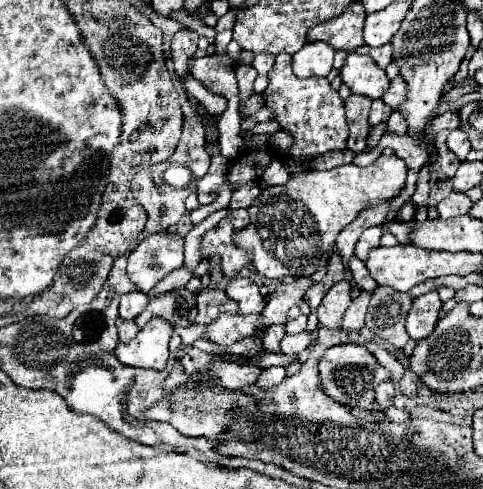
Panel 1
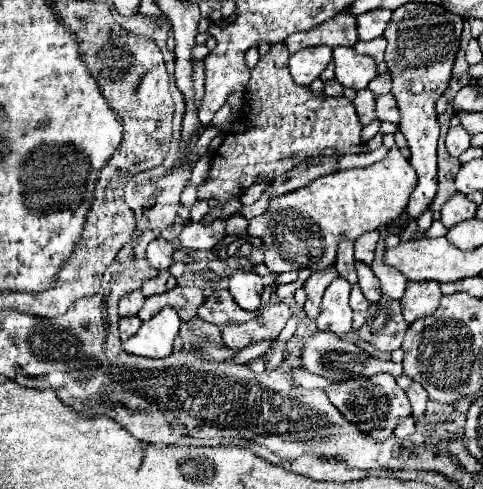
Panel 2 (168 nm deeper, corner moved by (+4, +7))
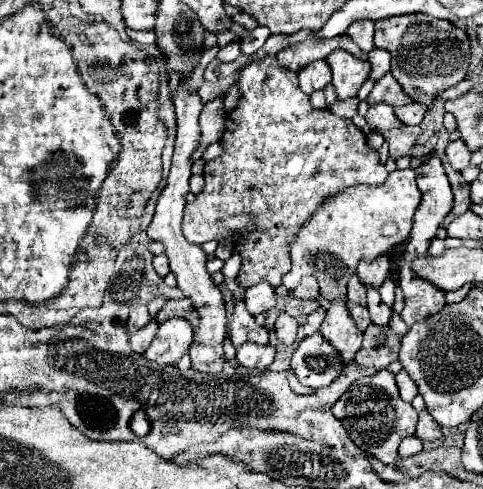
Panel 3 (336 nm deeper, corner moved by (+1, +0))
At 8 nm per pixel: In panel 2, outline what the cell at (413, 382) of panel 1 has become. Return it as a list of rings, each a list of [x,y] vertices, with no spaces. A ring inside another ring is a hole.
[[[412,382],[412,386],[406,390],[406,394],[408,394],[408,400],[410,400],[410,404],[412,404],[412,414],[414,414],[414,418],[420,418],[420,416],[424,414],[424,410],[426,410],[426,398],[428,398],[426,390],[422,388],[422,384]]]

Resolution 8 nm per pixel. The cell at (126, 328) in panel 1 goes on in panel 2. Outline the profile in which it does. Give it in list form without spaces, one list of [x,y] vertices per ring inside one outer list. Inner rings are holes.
[[[126,316],[126,318],[120,318],[120,338],[126,340],[130,338],[138,328],[142,326],[142,322],[136,318],[136,316]]]

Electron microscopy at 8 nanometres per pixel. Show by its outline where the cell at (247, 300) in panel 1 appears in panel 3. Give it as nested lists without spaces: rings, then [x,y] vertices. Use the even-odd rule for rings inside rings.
[[[257,283],[245,291],[245,305],[251,315],[259,315],[277,307],[275,291],[269,283]]]

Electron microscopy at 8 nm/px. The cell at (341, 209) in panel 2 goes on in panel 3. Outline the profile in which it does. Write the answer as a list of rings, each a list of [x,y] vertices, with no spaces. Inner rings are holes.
[[[395,169],[393,173],[389,173],[387,181],[383,185],[357,185],[357,187],[349,187],[347,191],[331,197],[325,201],[325,205],[311,217],[309,223],[305,223],[297,235],[297,239],[291,243],[291,261],[293,267],[291,271],[283,277],[283,285],[293,291],[301,277],[305,275],[313,275],[317,277],[319,285],[321,285],[321,295],[329,301],[333,299],[345,299],[347,297],[347,281],[349,277],[355,273],[359,261],[373,261],[381,255],[387,255],[395,245],[403,243],[409,233],[411,233],[411,223],[413,223],[413,213],[419,207],[421,201],[421,191],[417,189],[417,181],[415,181],[415,171],[413,169]]]

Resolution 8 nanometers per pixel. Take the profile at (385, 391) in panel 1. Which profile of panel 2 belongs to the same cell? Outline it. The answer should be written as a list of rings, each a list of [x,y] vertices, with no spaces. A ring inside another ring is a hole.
[[[376,374],[364,380],[348,380],[340,384],[330,384],[326,394],[330,402],[344,414],[346,420],[354,422],[362,432],[374,436],[376,440],[386,440],[396,428],[398,420],[412,412],[404,390],[396,386],[394,376],[390,374]]]

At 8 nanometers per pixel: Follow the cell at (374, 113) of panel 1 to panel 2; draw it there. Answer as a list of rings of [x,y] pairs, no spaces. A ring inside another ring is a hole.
[[[392,94],[376,96],[376,116],[380,122],[394,122],[398,124],[398,108]]]

